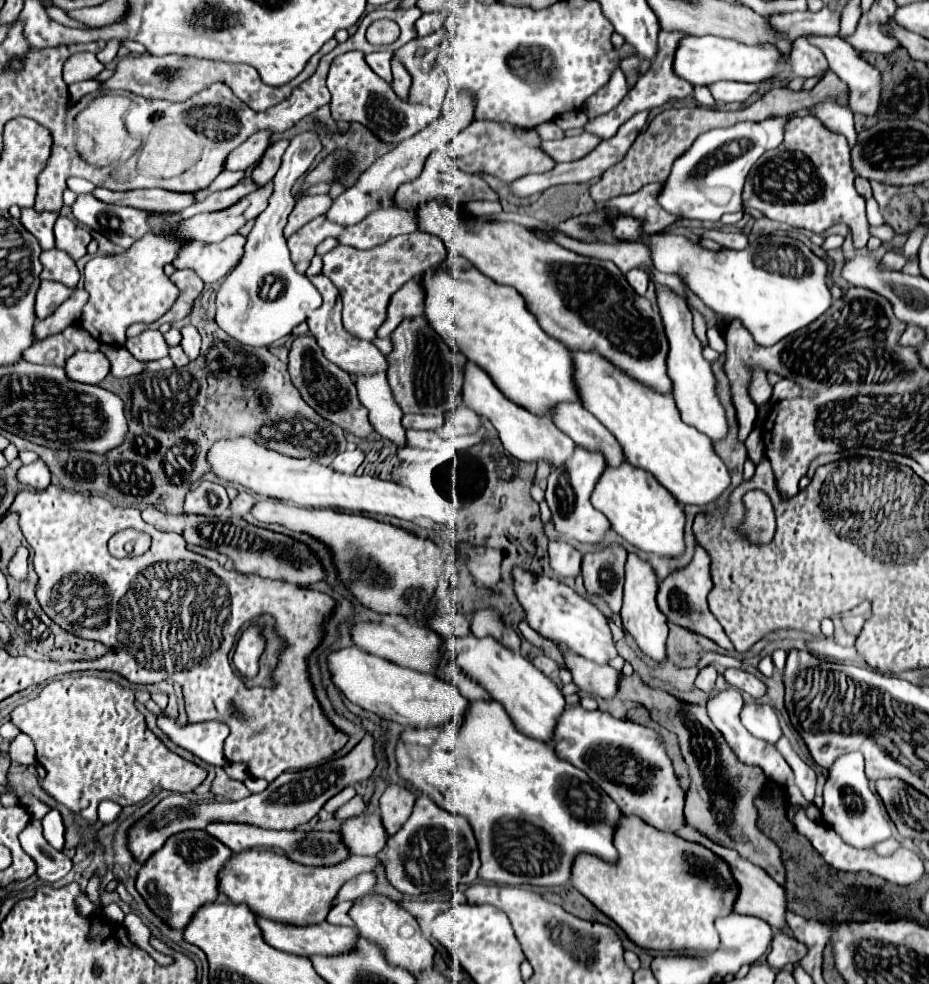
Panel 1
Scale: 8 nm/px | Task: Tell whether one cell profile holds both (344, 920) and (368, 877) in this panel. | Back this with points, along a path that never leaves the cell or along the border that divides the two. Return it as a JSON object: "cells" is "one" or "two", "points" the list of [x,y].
{"cells":"two","points":[[332,907],[335,907],[338,903],[341,902],[353,901]]}

